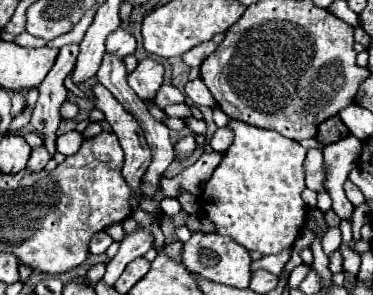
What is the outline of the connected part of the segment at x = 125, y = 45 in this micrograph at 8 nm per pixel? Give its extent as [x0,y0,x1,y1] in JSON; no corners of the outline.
[107,28,137,58]

